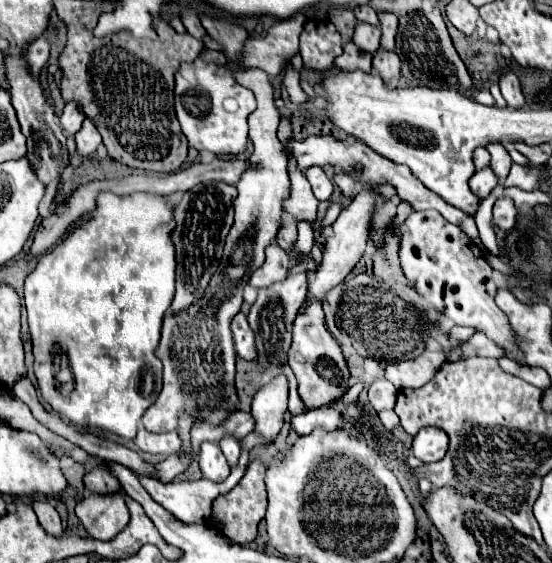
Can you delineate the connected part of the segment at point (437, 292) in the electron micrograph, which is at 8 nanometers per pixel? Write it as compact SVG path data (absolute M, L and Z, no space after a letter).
M436 210L412 212L402 224L402 246L400 262L406 278L416 286L436 310L440 323L446 332L453 326L474 326L478 332L484 332L496 344L506 348L512 356L520 356L516 350L516 336L508 324L508 318L494 302L498 290L492 268L480 254L478 246L468 240L468 236Z

